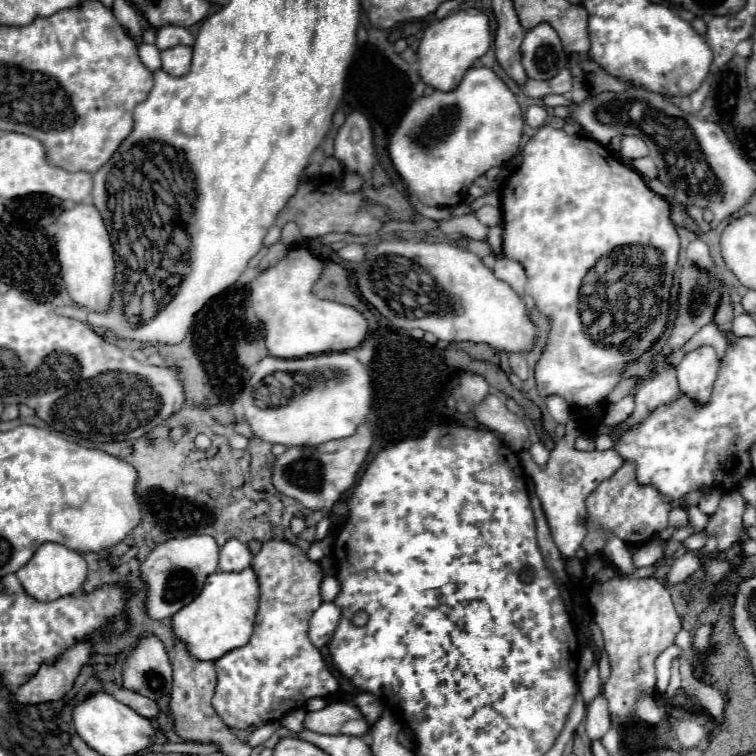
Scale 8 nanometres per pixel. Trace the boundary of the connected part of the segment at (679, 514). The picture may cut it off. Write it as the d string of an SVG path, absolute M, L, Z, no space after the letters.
M671 508L669 518L671 518L671 528L687 526L687 512L683 508Z

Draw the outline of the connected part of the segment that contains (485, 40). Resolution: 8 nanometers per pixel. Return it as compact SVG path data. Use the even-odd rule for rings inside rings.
M475 8L455 12L425 30L417 50L419 76L427 86L441 92L451 92L459 86L471 64L489 50L489 44L491 44L489 18L483 12Z

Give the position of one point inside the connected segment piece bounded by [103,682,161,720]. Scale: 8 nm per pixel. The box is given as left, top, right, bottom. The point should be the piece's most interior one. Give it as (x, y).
(146, 707)

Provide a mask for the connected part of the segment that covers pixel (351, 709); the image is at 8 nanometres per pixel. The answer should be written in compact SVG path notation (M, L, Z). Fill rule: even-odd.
M333 702L319 712L307 712L305 730L329 736L365 736L371 724L353 702Z

